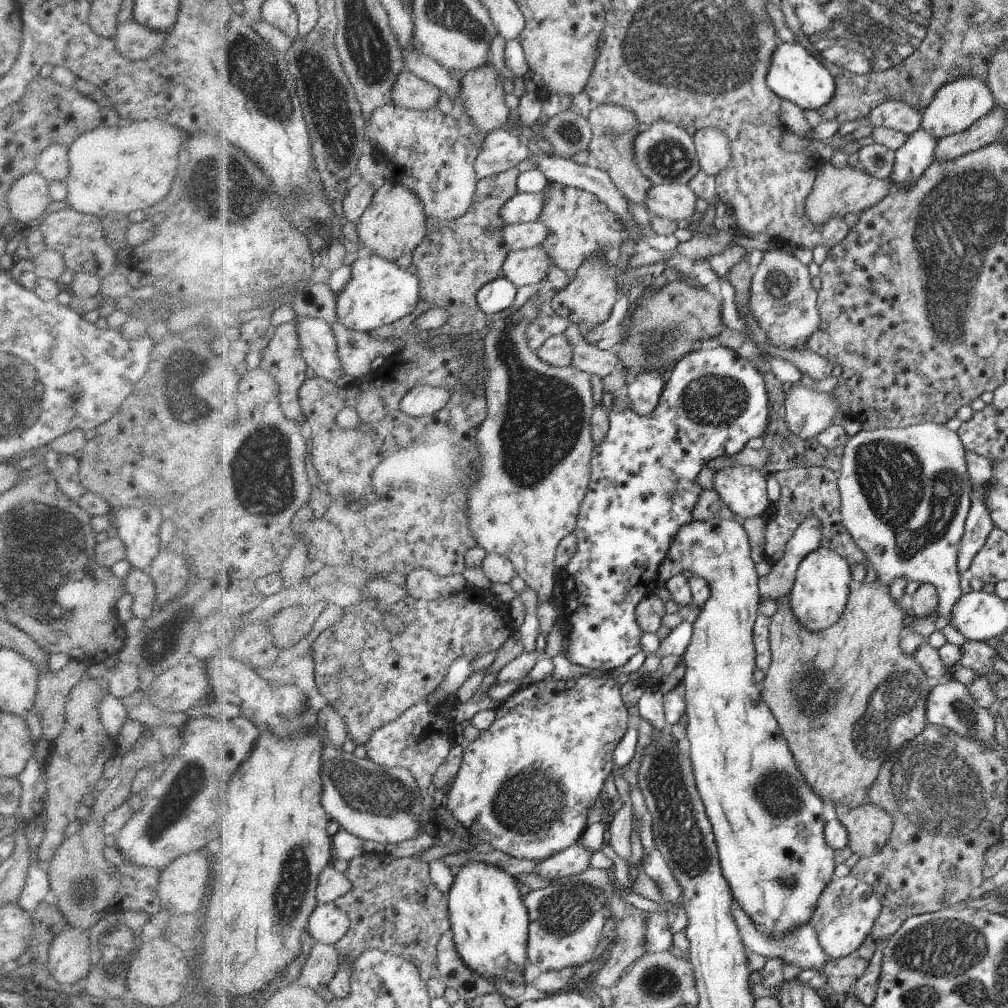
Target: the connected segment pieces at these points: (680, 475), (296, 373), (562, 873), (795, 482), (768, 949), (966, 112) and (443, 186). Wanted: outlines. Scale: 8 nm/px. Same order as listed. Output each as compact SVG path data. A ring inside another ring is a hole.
M712 344L710 346L699 348L686 354L684 358L672 369L672 374L665 383L664 392L660 395L658 408L650 412L648 416L636 414L632 407L628 410L618 410L613 406L609 414L609 429L606 438L594 446L594 478L590 478L590 494L586 494L586 502L582 502L582 518L577 518L577 526L573 530L576 536L576 554L566 565L566 578L562 578L562 616L570 624L570 636L568 636L568 646L563 650L563 655L576 666L608 672L624 666L628 660L640 652L640 636L642 636L641 626L637 621L637 606L645 597L648 597L650 590L654 590L654 580L658 574L658 566L666 558L669 552L670 544L674 541L682 526L689 525L694 521L692 518L692 509L696 506L698 496L702 492L698 484L698 473L708 465L714 458L720 456L732 456L741 452L750 438L762 436L768 424L768 400L766 400L766 390L764 390L764 380L756 372L756 368L740 358L735 350Z
M296 317L293 321L280 325L275 330L272 341L260 345L264 351L261 368L268 370L278 381L278 384L280 384L280 402L282 403L285 415L294 420L294 422L298 422L298 424L307 427L308 420L304 412L302 412L302 404L300 404L300 388L302 388L308 380L306 379L308 378L308 376L306 376L306 370L308 370L309 364L302 354L298 320L299 318Z
M574 843L566 850L556 853L552 858L537 862L536 874L549 880L560 880L584 872L590 866L593 852Z
M799 466L777 472L774 476L781 486L781 495L775 504L777 519L766 524L765 532L765 556L772 565L782 560L786 552L786 544L788 544L798 526L806 518L816 516L822 522L822 547L845 555L850 561L850 566L862 564L866 570L870 568L870 560L866 558L866 554L854 542L854 539L850 536L842 522L838 471L833 471L826 467Z
M736 908L736 910L732 912L732 916L734 916L734 920L737 922L742 937L742 944L744 944L747 951L764 956L766 959L772 957L779 958L784 960L786 964L796 966L796 968L800 968L800 970L812 968L812 970L816 970L820 976L824 976L824 964L828 962L830 957L822 950L818 936L816 936L816 930L814 930L812 925L802 924L802 926L798 926L798 930L786 932L784 936L774 938L774 936L768 936L768 934L760 932L760 930L756 928L756 924L750 920L750 916L746 916L746 912L744 912L742 908Z
M963 76L938 89L930 104L923 110L924 117L920 128L937 139L949 137L969 129L982 117L990 114L995 105L993 91L985 80L976 76Z
M392 103L376 109L374 116L367 121L366 134L369 147L375 149L372 153L380 161L392 162L395 165L396 173L393 179L421 196L429 218L454 220L468 214L472 209L470 204L477 192L479 181L474 172L474 160L478 156L479 148L477 147L478 143L466 136L457 115L446 114L438 107L420 111Z

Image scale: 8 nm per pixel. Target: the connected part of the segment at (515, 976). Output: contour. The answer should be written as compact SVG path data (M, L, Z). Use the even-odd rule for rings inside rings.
M468 862L462 872L456 874L456 884L450 893L450 910L452 914L454 938L460 956L466 966L488 982L496 980L510 983L524 979L524 968L528 958L529 909L522 902L522 894L518 882L512 874L502 868L490 866L487 862Z

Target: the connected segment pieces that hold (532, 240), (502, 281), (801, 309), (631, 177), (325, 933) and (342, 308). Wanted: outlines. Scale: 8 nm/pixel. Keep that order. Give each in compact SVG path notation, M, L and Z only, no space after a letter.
M537 220L534 222L505 225L502 228L502 238L504 238L509 251L537 247L544 242L547 234L548 228Z
M504 276L485 284L476 295L477 304L489 317L510 308L516 297L517 286Z
M782 248L763 252L751 280L749 311L772 346L796 349L800 342L808 341L821 324L820 307L816 306L816 290L812 288L808 265L804 266L794 254Z
M615 104L593 106L587 119L592 130L592 138L586 154L592 154L596 158L597 167L610 175L616 188L629 203L643 204L646 200L646 194L649 194L649 189L653 184L636 166L633 147L635 138L644 125L640 124L632 112L626 110L622 105Z
M337 902L320 904L311 917L309 935L316 942L339 943L350 932L353 920Z
M381 254L360 257L350 266L352 278L337 294L338 316L343 325L357 331L372 332L410 316L418 308L422 300L422 280L409 268L402 268Z

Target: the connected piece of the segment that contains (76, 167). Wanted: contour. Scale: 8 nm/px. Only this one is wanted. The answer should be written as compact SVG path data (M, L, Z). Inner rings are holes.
M143 120L143 121L131 121L129 123L120 123L113 127L96 127L91 131L86 131L80 138L77 138L69 147L68 158L69 158L69 175L65 180L67 184L67 202L72 209L76 209L78 212L98 216L103 219L107 214L110 213L120 213L128 216L130 212L134 210L146 210L150 206L154 206L157 202L160 202L164 199L168 190L172 188L172 180L176 176L176 168L178 168L178 160L184 158L182 151L182 144L185 138L188 135L179 127L176 127L174 123L169 120L162 122L162 120Z

